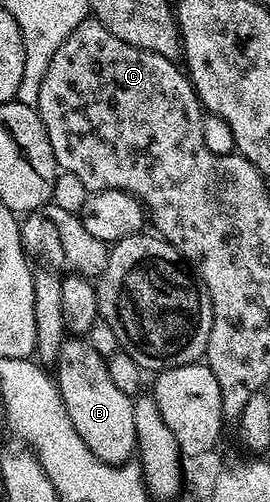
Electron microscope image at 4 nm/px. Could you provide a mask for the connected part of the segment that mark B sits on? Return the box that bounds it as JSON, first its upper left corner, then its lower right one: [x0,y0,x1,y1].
[55,336,137,465]

